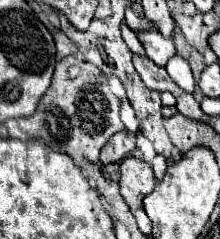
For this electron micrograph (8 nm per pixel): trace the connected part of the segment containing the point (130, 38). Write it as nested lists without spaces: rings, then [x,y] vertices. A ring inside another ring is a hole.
[[[123,29],[123,31],[121,31],[121,37],[123,37],[123,41],[127,43],[127,47],[129,47],[133,53],[139,53],[139,55],[145,53],[145,51],[141,49],[139,41],[137,41],[137,35],[135,35],[131,29]]]

